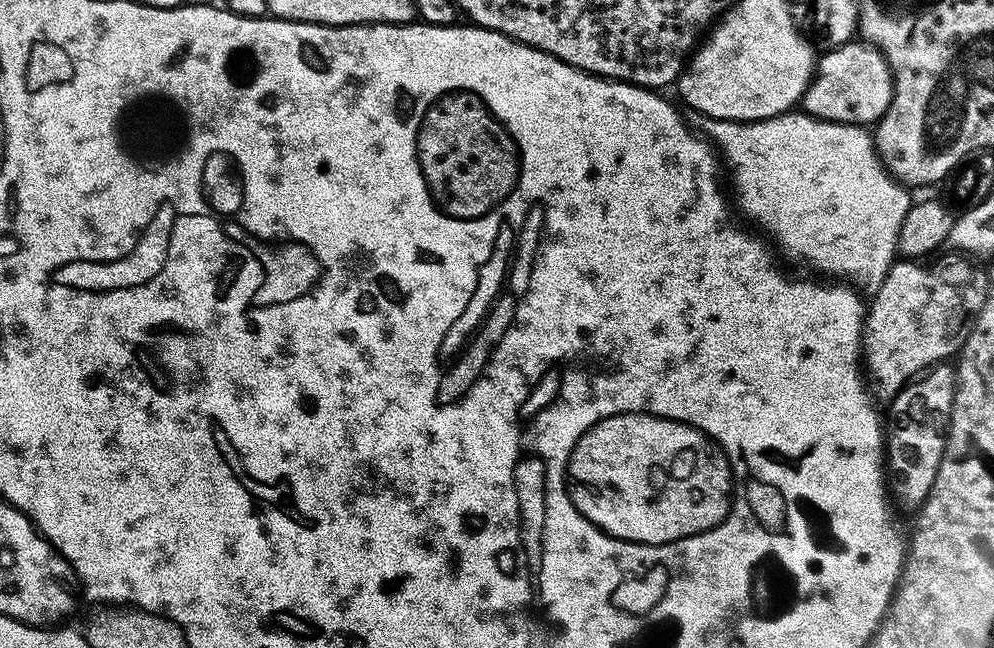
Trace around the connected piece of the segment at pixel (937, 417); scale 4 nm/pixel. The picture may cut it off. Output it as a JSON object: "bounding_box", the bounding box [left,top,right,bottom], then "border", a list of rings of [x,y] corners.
{"bounding_box":[886,362,956,509],"border":[[[941,362],[932,365],[916,379],[909,380],[908,385],[891,400],[889,408],[892,409],[886,412],[886,472],[890,477],[891,495],[897,505],[900,503],[904,508],[919,509],[930,494],[948,441],[948,424],[952,420],[955,397],[956,369],[951,363]]]}

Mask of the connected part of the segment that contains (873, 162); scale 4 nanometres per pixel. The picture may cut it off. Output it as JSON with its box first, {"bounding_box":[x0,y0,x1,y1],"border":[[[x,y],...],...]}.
{"bounding_box":[690,110,914,290],"border":[[[803,110],[783,112],[774,118],[766,118],[765,120],[746,121],[715,120],[709,116],[696,114],[691,117],[690,124],[693,129],[699,130],[711,141],[718,153],[719,159],[722,161],[723,167],[726,169],[727,175],[728,172],[732,175],[732,188],[740,195],[737,200],[734,200],[738,212],[738,207],[740,207],[740,212],[746,219],[753,220],[753,222],[757,224],[755,227],[759,229],[761,233],[771,237],[781,257],[784,255],[789,256],[792,260],[809,260],[818,271],[829,272],[829,274],[832,275],[829,277],[832,278],[843,278],[860,290],[865,290],[864,288],[868,288],[867,290],[874,290],[884,281],[886,274],[891,270],[893,264],[895,264],[898,259],[896,250],[898,234],[902,230],[902,222],[906,218],[906,214],[912,209],[914,196],[905,185],[901,184],[899,180],[895,180],[892,175],[888,173],[888,169],[884,167],[884,163],[880,161],[880,155],[876,152],[876,141],[873,133],[869,131],[867,127],[859,124],[826,122],[825,120],[819,120],[818,118],[809,116],[808,113]]]}

